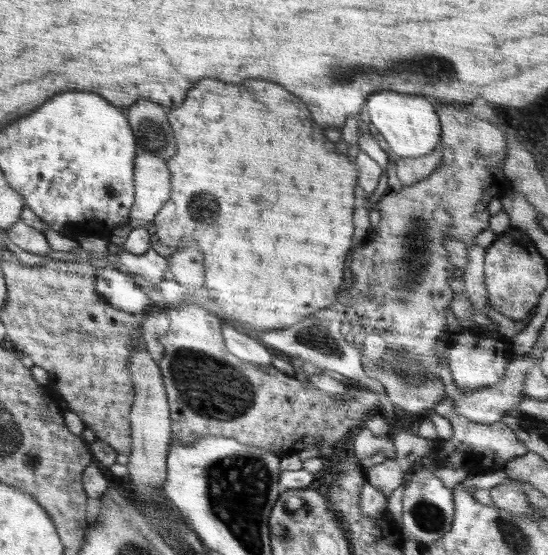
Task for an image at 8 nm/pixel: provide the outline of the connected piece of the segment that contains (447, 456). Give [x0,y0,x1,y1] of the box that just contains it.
[429,398,528,478]

